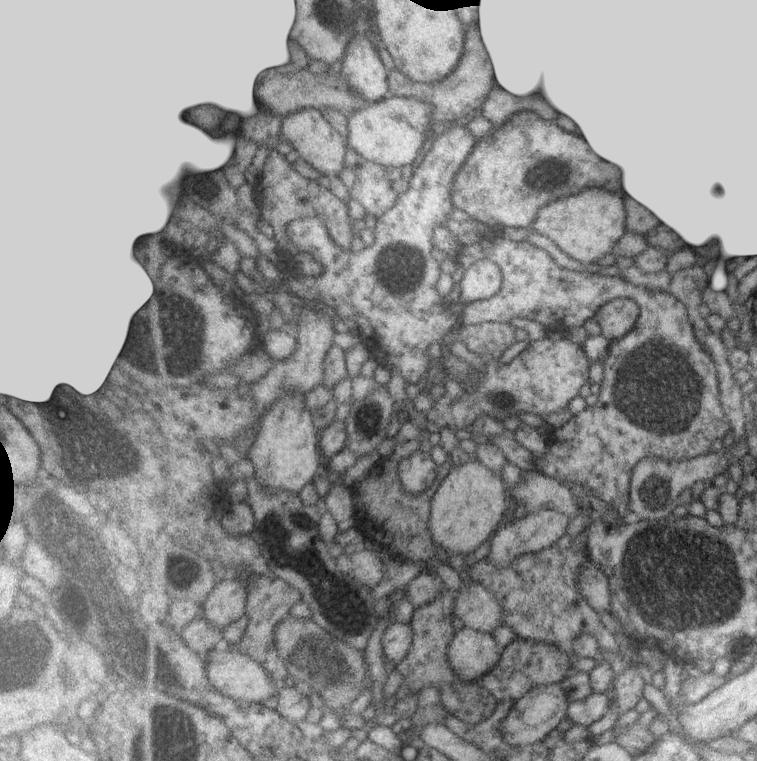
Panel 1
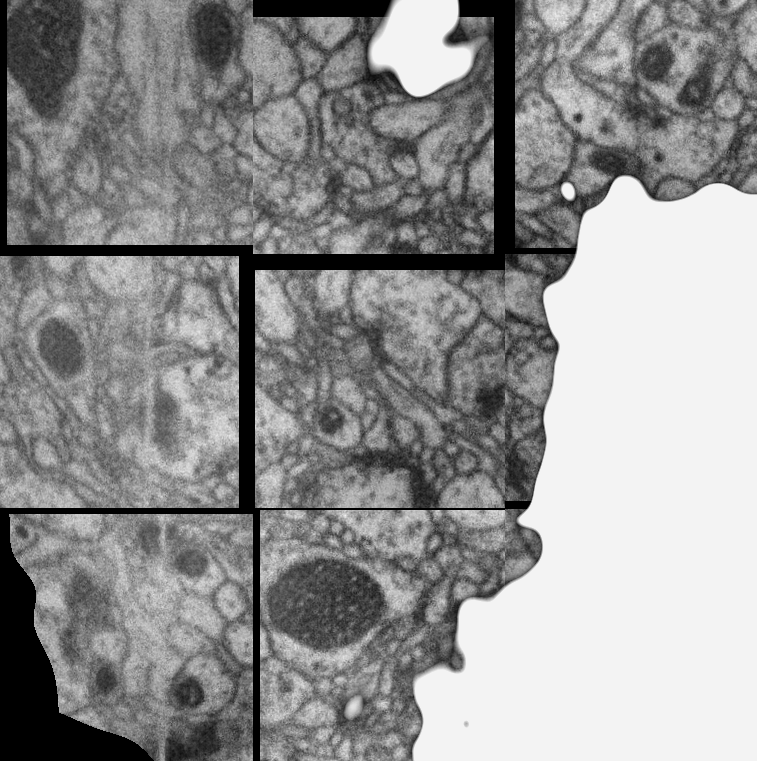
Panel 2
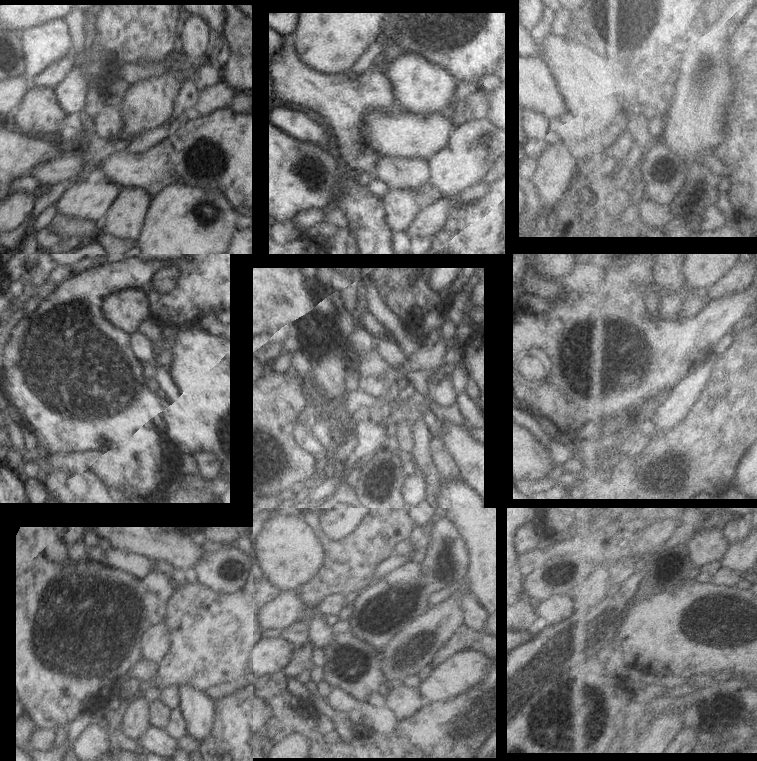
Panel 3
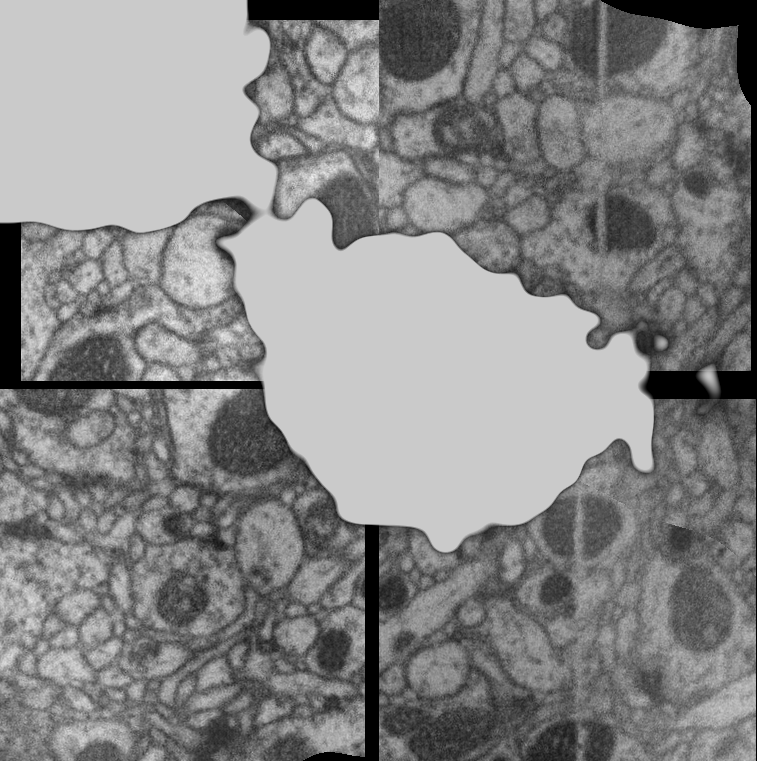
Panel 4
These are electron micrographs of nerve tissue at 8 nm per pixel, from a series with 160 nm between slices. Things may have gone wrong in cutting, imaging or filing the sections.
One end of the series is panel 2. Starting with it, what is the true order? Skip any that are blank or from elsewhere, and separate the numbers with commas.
2, 1, 3, 4

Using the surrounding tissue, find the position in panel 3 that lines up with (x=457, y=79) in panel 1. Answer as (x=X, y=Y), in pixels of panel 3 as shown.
(x=295, y=69)

